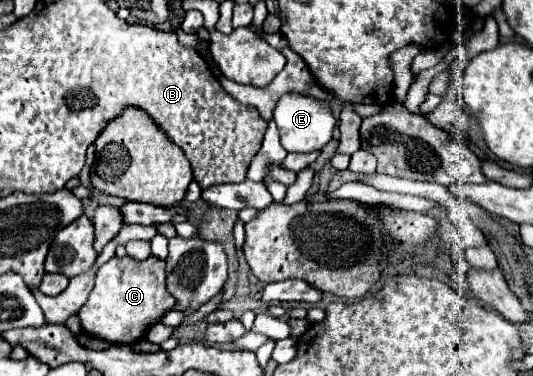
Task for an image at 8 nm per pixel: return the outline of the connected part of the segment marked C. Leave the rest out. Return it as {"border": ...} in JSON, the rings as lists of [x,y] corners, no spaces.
{"border":[[[129,256],[111,258],[99,268],[95,288],[81,308],[77,314],[87,334],[111,344],[135,344],[155,320],[161,320],[173,308],[173,296],[165,292],[165,262],[155,256],[143,262],[129,260]]]}

